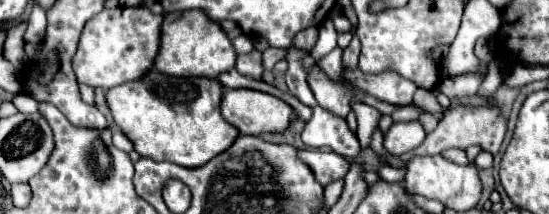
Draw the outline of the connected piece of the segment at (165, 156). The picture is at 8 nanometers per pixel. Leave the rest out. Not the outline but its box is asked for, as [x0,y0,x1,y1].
[106,70,238,168]

